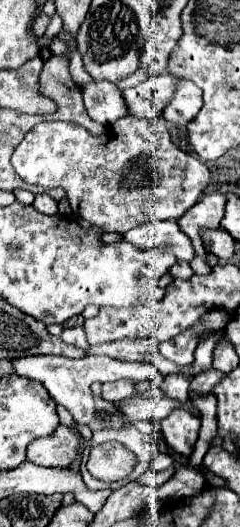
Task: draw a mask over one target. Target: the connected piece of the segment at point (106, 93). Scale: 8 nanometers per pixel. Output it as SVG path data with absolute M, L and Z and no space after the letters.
M107 81L85 85L83 99L91 119L99 121L105 127L129 113L127 103L123 103L123 95L119 93L119 89Z

